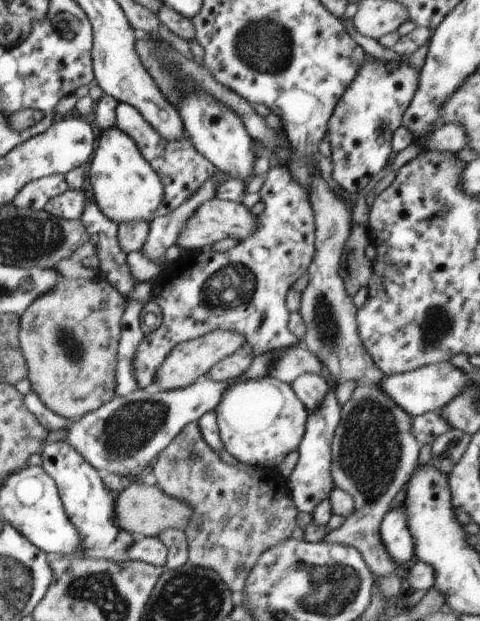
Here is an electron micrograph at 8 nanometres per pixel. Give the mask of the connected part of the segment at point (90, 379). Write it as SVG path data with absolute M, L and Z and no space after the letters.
M61 276L52 291L38 297L20 316L19 345L27 364L31 390L54 414L73 421L115 397L117 354L122 330L120 322L127 303L127 298L106 279L72 280Z

